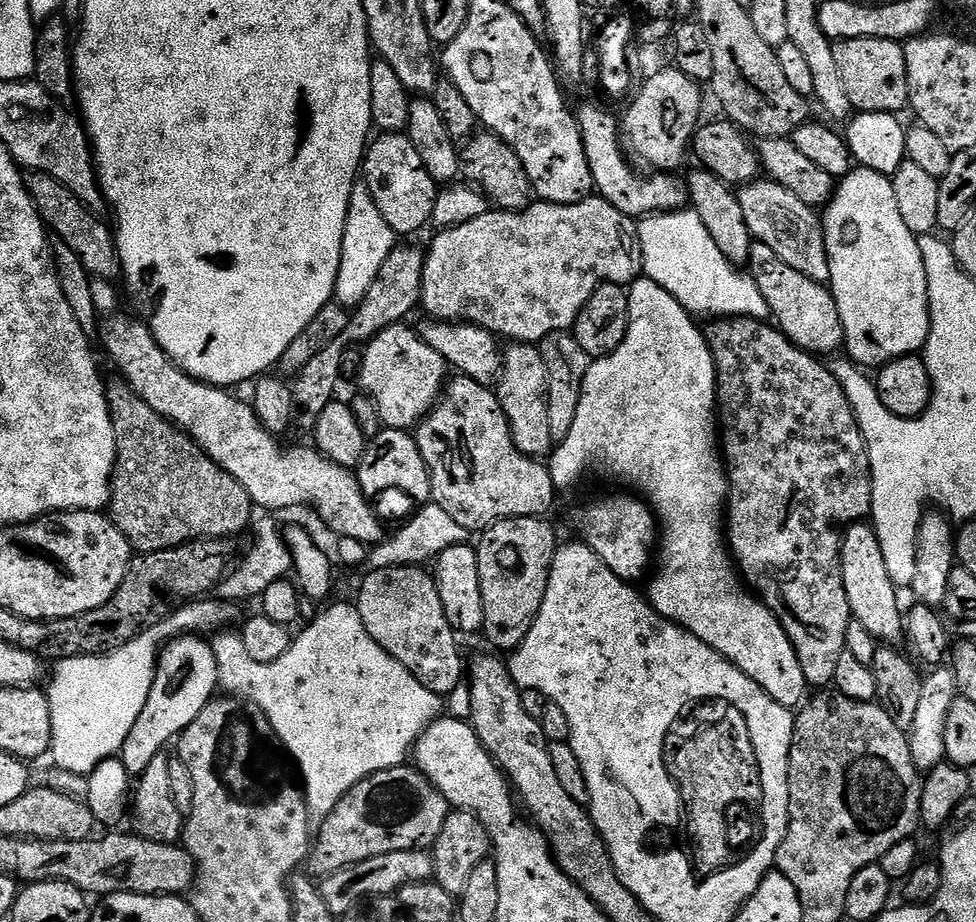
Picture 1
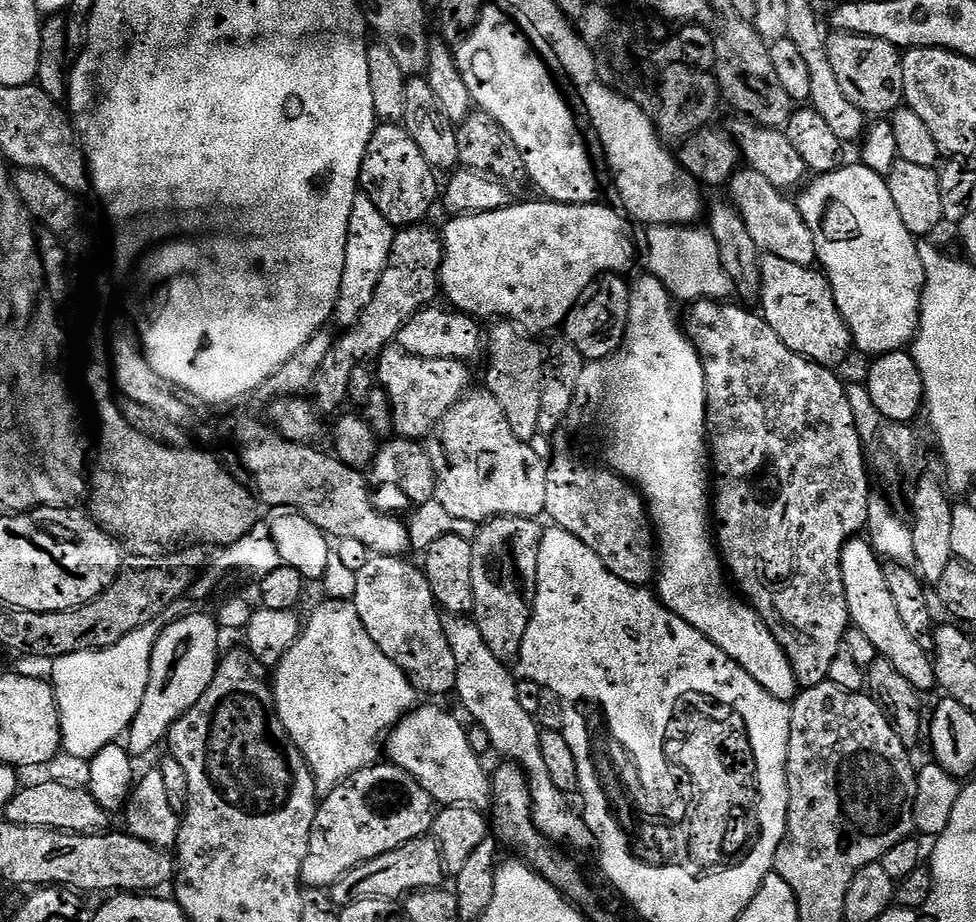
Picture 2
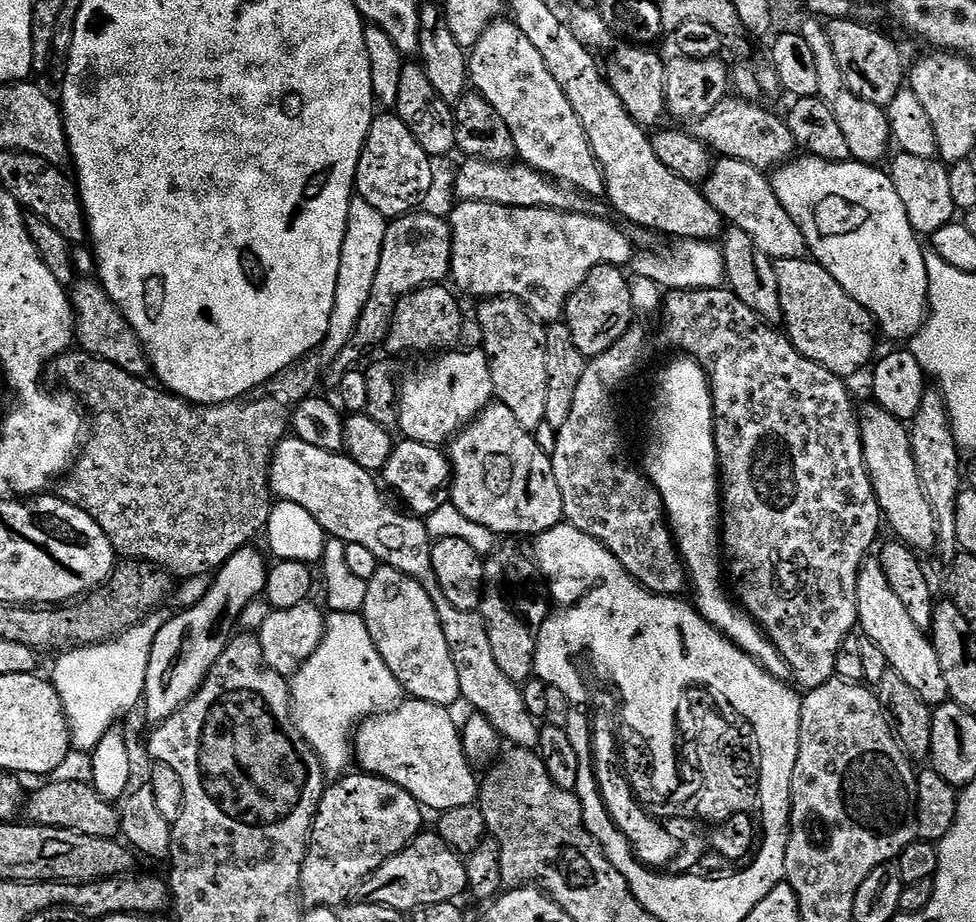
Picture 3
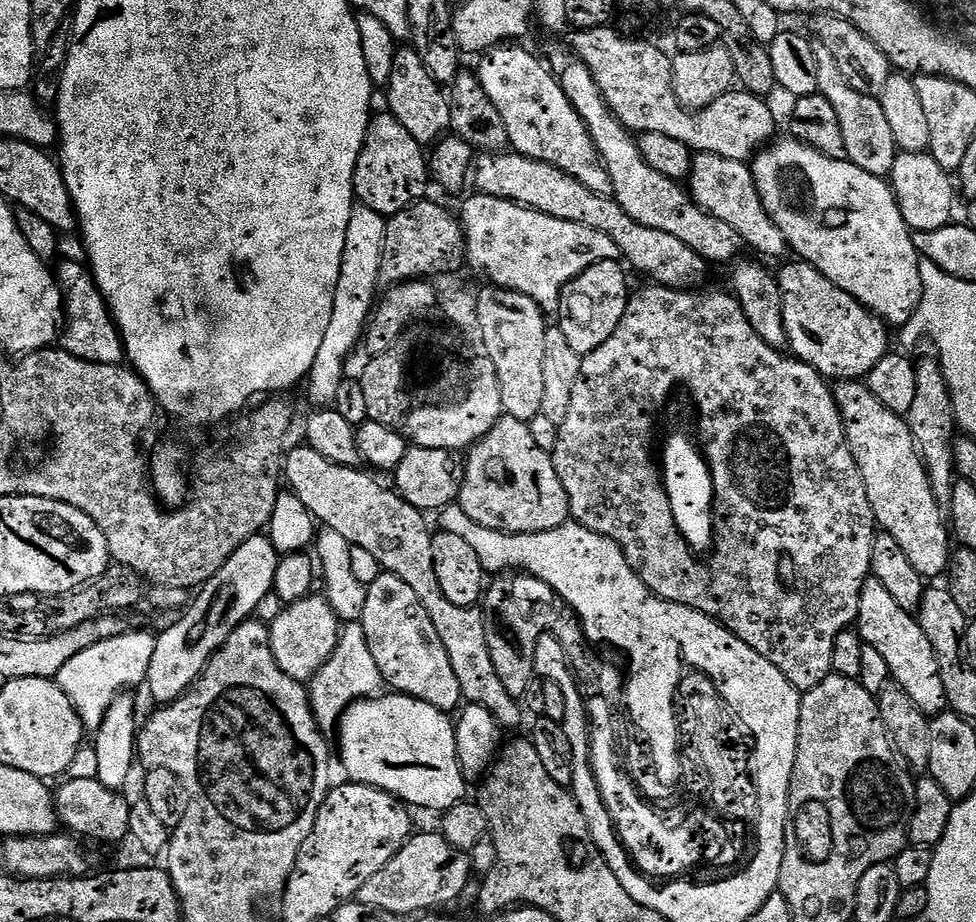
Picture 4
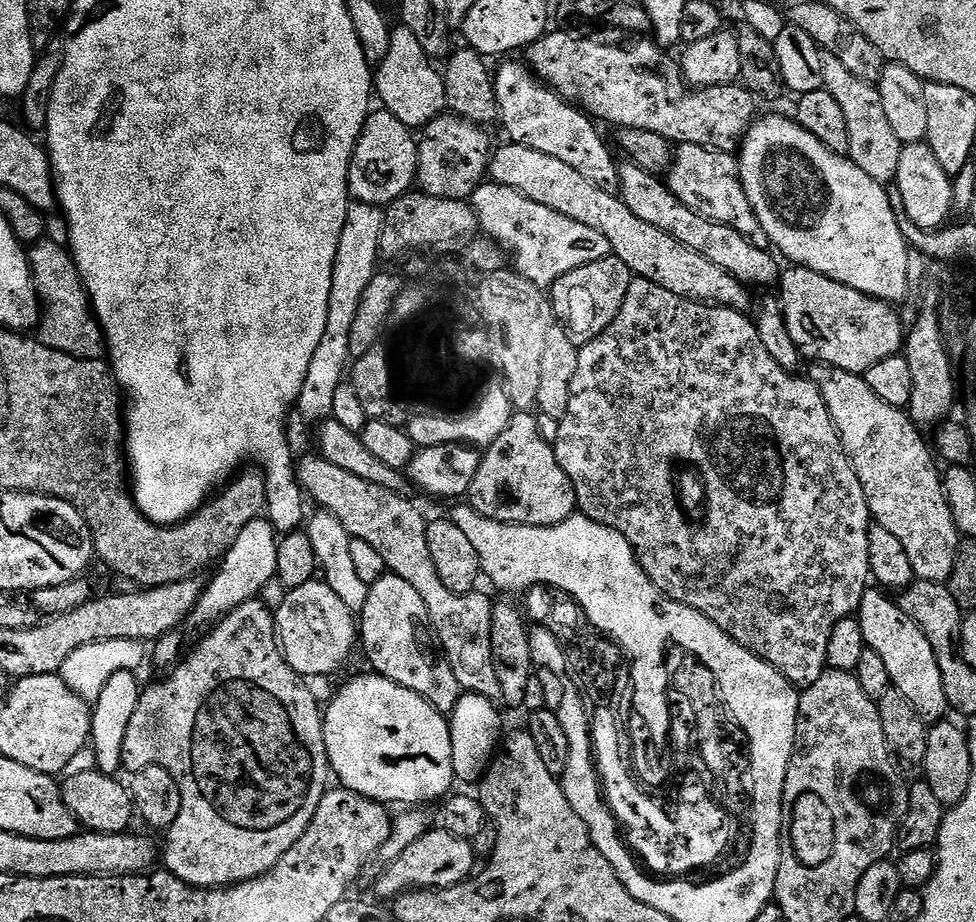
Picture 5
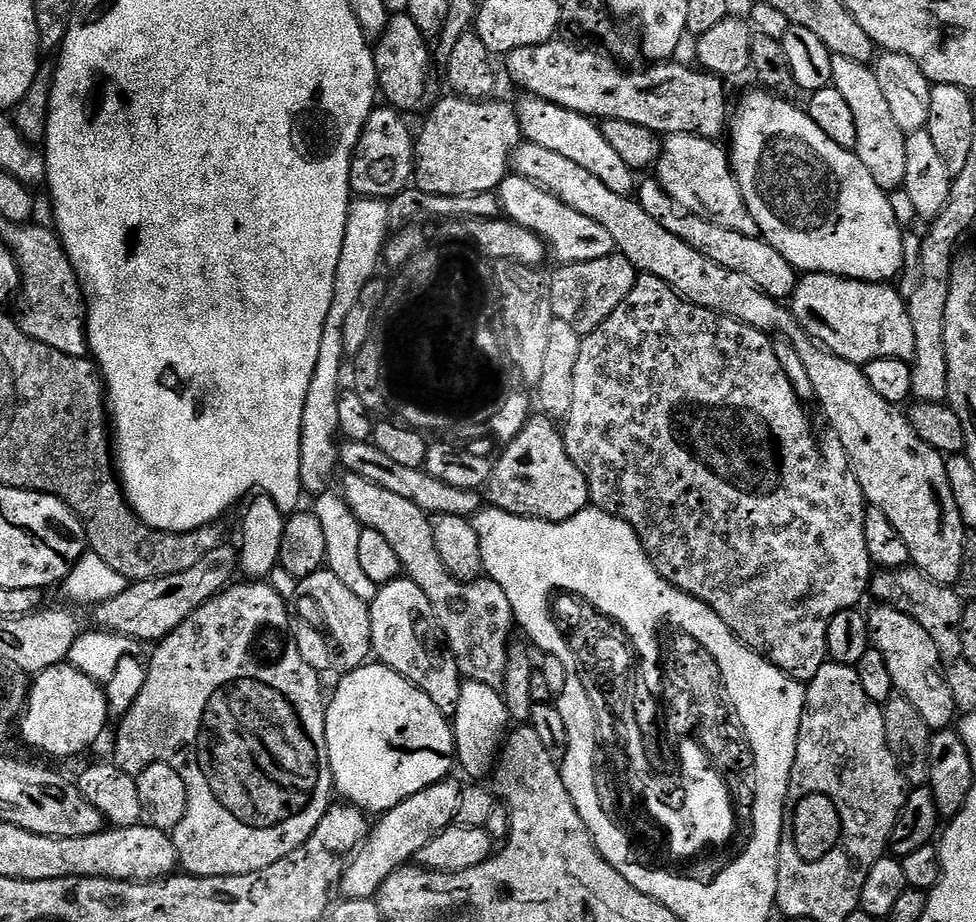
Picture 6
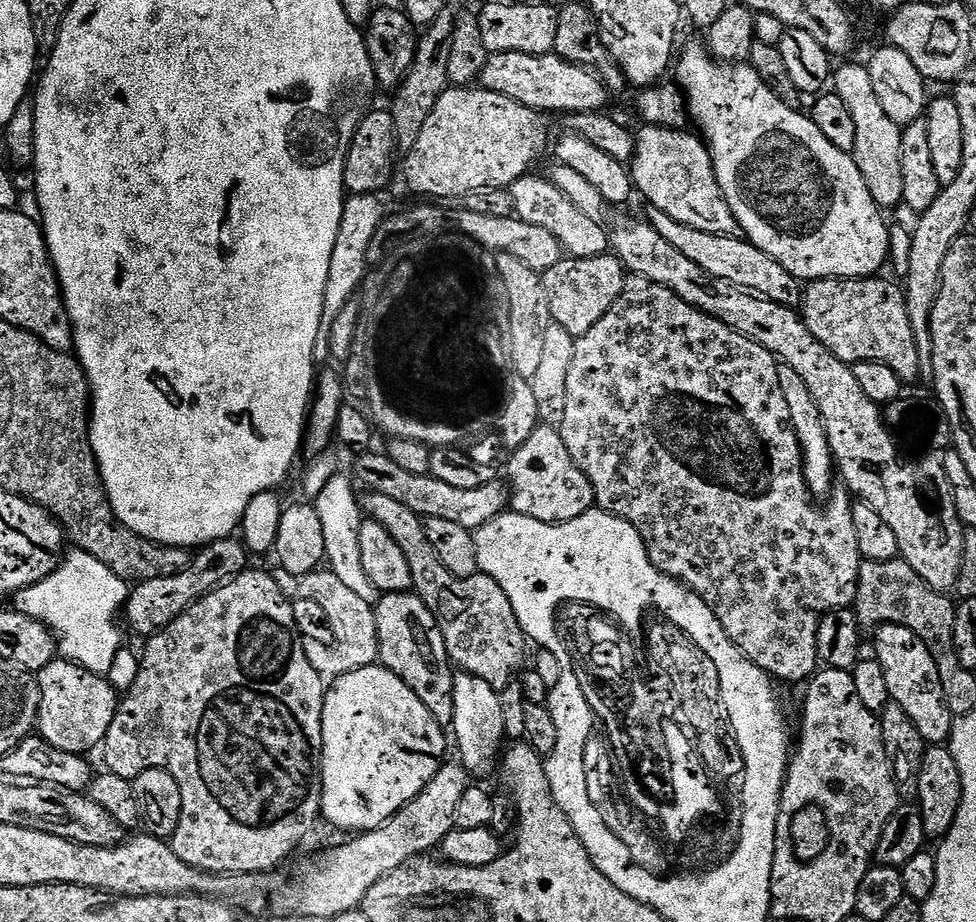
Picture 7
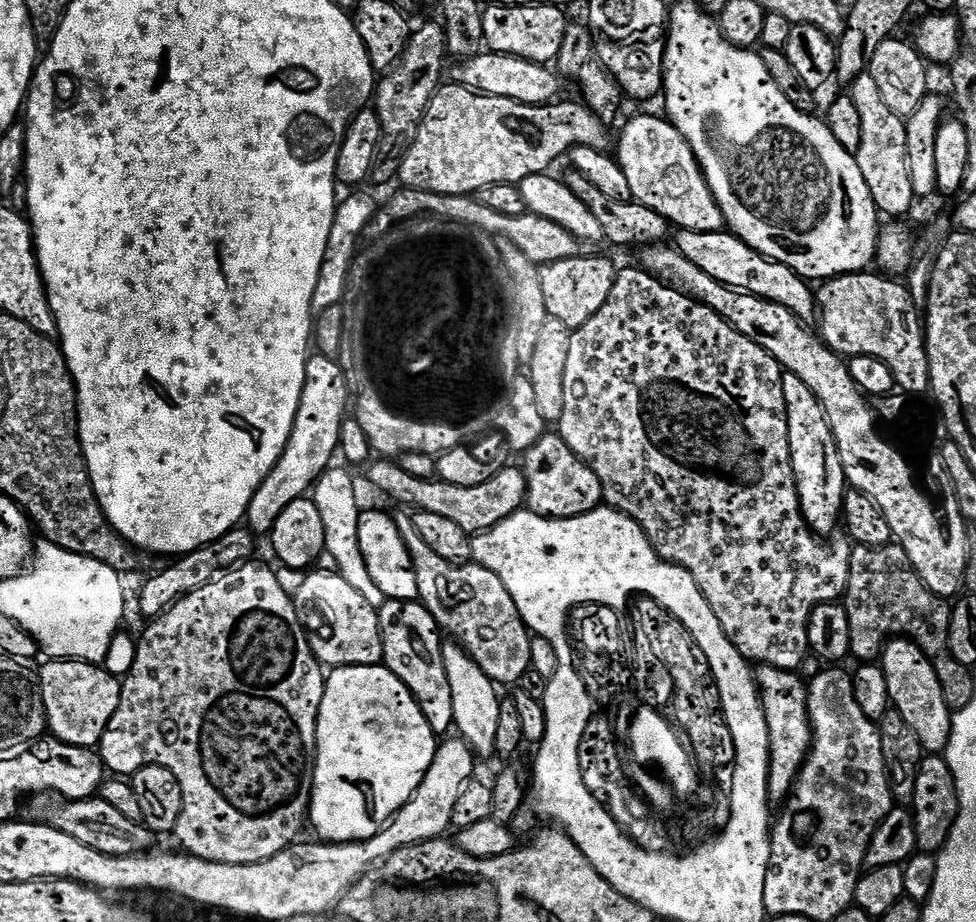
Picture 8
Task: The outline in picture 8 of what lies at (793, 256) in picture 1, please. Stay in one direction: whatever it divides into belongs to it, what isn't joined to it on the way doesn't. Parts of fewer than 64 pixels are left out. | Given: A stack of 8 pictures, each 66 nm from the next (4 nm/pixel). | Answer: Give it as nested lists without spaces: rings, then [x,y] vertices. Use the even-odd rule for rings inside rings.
[[[636,116],[624,129],[618,132],[618,159],[622,166],[622,174],[630,181],[632,199],[637,200],[642,206],[650,206],[650,210],[658,210],[669,222],[669,225],[685,228],[688,232],[704,232],[703,234],[715,234],[721,231],[724,224],[724,215],[712,197],[712,191],[708,189],[708,183],[704,180],[704,172],[696,160],[694,150],[682,138],[680,131],[672,125],[672,121],[660,116]]]

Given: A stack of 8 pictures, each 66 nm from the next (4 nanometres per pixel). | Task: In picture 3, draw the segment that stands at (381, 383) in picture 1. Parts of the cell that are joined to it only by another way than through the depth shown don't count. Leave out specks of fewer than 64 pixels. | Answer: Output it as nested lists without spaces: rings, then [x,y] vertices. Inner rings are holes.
[[[476,346],[469,352],[448,350],[437,355],[433,364],[412,372],[398,388],[398,429],[400,436],[406,440],[423,444],[443,445],[451,441],[465,426],[472,423],[494,400],[494,382],[490,378],[490,366],[483,347]]]

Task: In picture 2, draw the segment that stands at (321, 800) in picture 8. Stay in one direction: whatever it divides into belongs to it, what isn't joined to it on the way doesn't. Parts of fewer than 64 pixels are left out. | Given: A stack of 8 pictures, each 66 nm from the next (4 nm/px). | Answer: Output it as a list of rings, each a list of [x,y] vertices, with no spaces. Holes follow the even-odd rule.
[[[422,706],[405,716],[387,737],[386,756],[392,764],[418,781],[432,795],[437,805],[481,810],[491,805],[492,781],[489,773],[487,771],[484,773],[484,768],[480,765],[481,757],[470,746],[468,728],[460,725],[450,713],[443,712],[440,708],[423,708]]]

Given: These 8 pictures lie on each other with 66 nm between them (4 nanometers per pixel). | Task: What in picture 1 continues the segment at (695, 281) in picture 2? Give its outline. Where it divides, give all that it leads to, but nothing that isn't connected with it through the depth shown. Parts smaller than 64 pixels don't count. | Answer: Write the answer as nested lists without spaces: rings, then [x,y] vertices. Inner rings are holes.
[[[681,210],[646,216],[639,221],[638,227],[644,259],[643,275],[658,282],[658,286],[662,286],[670,294],[674,294],[674,298],[678,298],[678,302],[686,311],[697,317],[716,316],[712,318],[764,318],[769,315],[768,305],[764,303],[755,280],[730,263],[718,250],[717,243],[710,238],[709,230],[703,226],[696,212]]]

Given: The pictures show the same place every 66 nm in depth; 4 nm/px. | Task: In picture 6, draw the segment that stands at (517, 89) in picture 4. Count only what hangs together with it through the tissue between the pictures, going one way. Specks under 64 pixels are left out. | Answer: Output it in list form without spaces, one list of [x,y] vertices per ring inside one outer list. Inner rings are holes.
[[[524,98],[520,105],[515,105],[514,111],[523,139],[527,143],[542,146],[542,150],[550,150],[574,162],[574,166],[592,176],[608,192],[618,196],[633,195],[638,184],[637,173],[618,158],[607,137],[601,129],[600,132],[596,129],[599,127],[589,117],[579,116],[556,104],[548,104],[545,100],[535,98]]]

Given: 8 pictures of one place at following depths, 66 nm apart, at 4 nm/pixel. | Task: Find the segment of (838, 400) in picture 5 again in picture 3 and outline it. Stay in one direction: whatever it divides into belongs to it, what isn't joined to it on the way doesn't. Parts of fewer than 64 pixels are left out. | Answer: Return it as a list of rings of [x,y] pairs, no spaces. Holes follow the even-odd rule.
[[[868,402],[858,412],[860,437],[864,447],[864,461],[874,486],[874,494],[878,498],[883,519],[892,527],[897,541],[905,544],[917,554],[930,553],[936,547],[937,529],[935,514],[923,493],[922,482],[919,481],[912,453],[909,425],[903,420],[894,418],[894,414],[886,414],[880,405]]]

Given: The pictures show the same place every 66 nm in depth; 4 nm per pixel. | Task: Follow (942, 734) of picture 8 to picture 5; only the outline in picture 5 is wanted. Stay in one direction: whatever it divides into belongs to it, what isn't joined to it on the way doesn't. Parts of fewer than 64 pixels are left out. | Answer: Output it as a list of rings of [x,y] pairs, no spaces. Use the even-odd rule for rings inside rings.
[[[869,587],[864,593],[858,619],[862,626],[864,643],[886,662],[886,670],[892,679],[892,688],[911,702],[914,710],[925,722],[940,722],[950,712],[950,693],[942,678],[940,656],[937,649],[926,638],[926,634],[901,610],[887,591]]]

